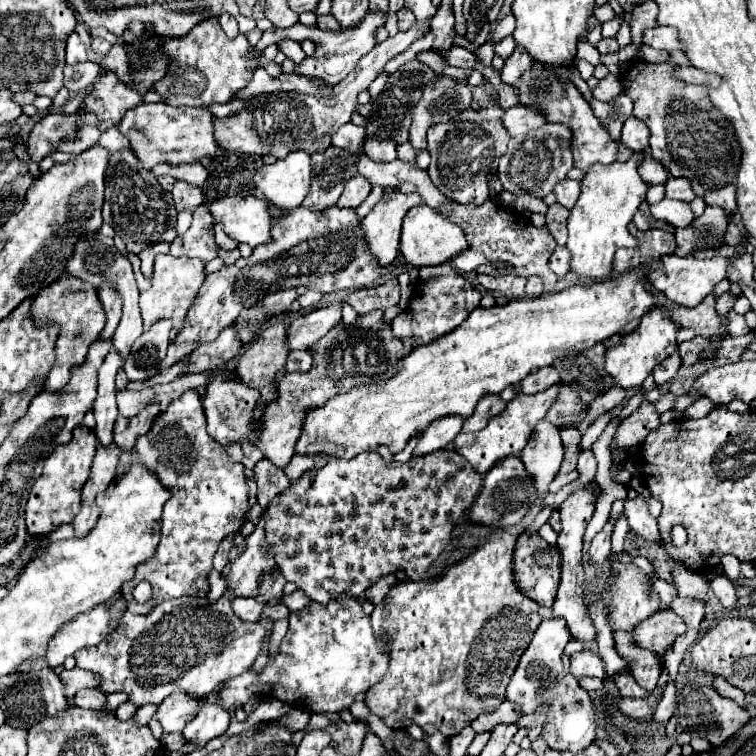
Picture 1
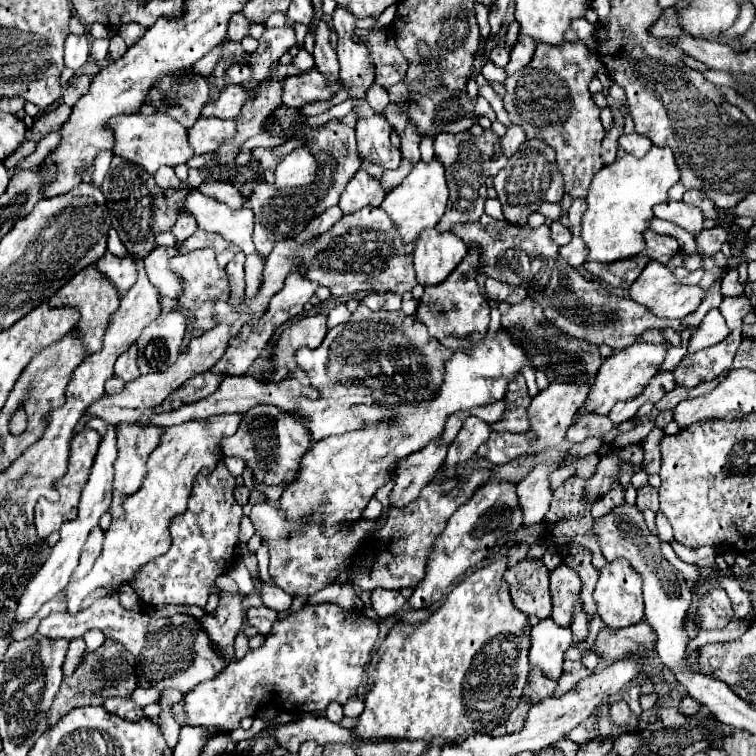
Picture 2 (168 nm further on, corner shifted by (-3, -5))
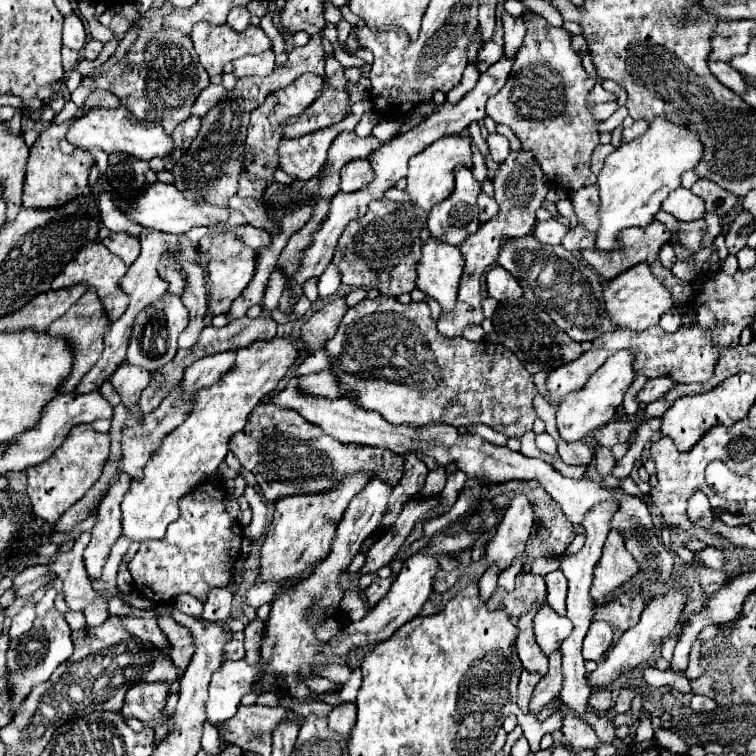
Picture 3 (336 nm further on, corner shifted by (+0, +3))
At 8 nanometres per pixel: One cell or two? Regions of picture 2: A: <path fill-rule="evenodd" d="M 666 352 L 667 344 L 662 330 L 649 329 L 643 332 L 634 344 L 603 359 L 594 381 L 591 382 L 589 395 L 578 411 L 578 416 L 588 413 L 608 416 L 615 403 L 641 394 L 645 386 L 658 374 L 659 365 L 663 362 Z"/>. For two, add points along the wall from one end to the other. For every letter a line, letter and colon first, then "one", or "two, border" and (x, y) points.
A: two, border (637, 340), (652, 344), (665, 343)

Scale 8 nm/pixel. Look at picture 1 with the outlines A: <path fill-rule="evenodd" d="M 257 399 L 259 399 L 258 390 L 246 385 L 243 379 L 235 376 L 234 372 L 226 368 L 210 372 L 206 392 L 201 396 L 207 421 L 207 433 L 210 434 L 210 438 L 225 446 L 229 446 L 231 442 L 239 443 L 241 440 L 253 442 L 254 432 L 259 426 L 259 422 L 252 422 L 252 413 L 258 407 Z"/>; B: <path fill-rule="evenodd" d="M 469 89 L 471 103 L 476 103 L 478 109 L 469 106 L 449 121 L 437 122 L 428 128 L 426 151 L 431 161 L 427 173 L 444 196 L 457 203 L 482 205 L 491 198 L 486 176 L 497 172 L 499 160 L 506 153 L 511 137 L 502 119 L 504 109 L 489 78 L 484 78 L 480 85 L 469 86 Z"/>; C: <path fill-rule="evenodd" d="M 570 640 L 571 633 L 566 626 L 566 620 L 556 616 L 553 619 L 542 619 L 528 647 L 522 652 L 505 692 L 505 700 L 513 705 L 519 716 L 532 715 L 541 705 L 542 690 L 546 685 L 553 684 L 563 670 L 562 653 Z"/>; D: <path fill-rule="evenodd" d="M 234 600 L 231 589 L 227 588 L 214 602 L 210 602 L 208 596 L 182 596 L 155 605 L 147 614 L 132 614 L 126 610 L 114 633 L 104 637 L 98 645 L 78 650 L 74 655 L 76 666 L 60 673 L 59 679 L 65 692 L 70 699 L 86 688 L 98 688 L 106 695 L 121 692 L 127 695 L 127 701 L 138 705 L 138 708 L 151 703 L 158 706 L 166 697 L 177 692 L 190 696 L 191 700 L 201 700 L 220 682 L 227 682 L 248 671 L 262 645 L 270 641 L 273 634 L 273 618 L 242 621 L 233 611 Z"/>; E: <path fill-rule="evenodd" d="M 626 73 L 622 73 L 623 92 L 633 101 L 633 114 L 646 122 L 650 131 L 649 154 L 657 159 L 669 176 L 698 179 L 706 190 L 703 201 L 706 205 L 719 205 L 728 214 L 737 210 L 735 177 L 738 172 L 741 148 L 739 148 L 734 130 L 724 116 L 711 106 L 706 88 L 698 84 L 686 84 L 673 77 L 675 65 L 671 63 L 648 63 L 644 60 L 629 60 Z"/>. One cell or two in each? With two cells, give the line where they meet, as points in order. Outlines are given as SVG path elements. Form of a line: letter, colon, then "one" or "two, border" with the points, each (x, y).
A: one
B: one
C: one
D: two, border (76, 666), (93, 672), (98, 677), (97, 687)
E: two, border (734, 184), (726, 184), (719, 188), (706, 190)

